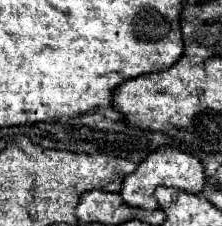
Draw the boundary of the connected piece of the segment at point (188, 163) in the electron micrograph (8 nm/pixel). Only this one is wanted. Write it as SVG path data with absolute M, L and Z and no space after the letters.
M170 145L162 146L159 149L148 154L148 158L142 160L130 176L126 176L124 186L120 190L120 196L124 198L126 204L130 204L134 208L144 208L144 210L158 210L158 200L154 198L154 190L158 186L174 186L174 188L186 190L190 194L202 192L202 188L206 184L206 174L204 174L204 166L202 166L200 157Z

